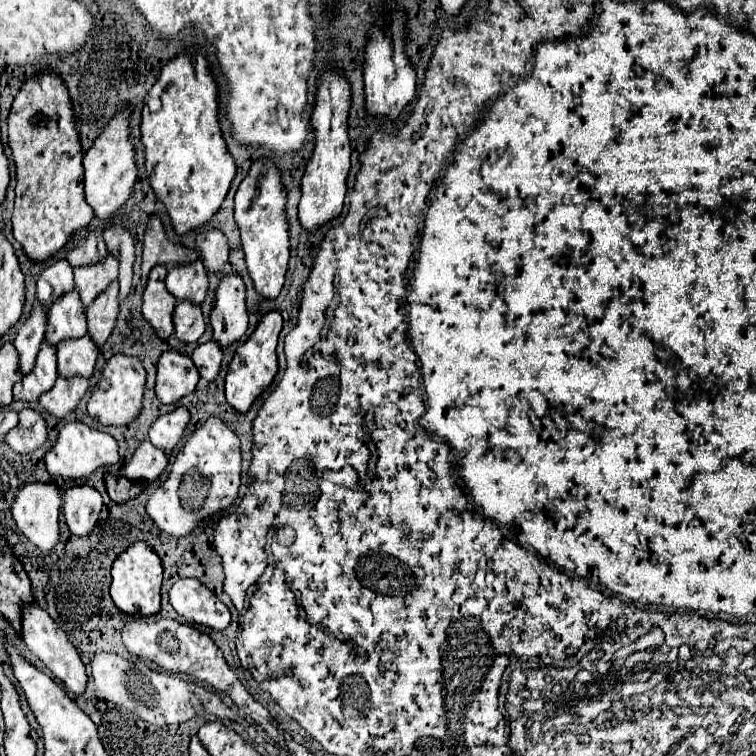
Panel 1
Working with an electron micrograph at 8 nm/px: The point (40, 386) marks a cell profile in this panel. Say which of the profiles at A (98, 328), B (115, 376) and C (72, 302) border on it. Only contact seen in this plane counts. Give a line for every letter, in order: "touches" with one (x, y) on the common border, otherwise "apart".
A: apart
B: apart
C: touches (50, 343)

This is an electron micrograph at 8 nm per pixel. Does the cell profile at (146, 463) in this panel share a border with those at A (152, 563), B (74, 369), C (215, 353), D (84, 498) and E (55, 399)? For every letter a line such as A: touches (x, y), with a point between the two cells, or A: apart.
A: apart
B: apart
C: apart
D: apart
E: apart

